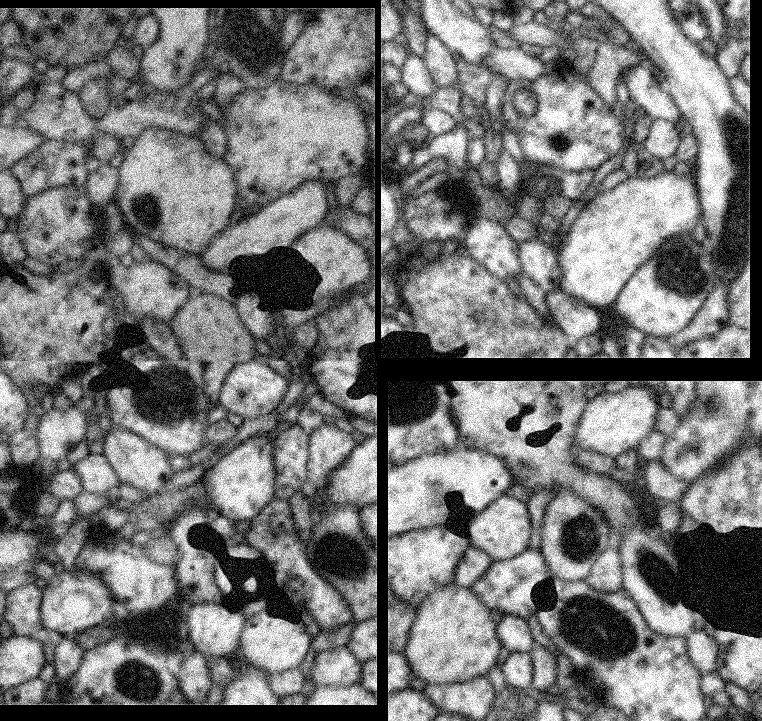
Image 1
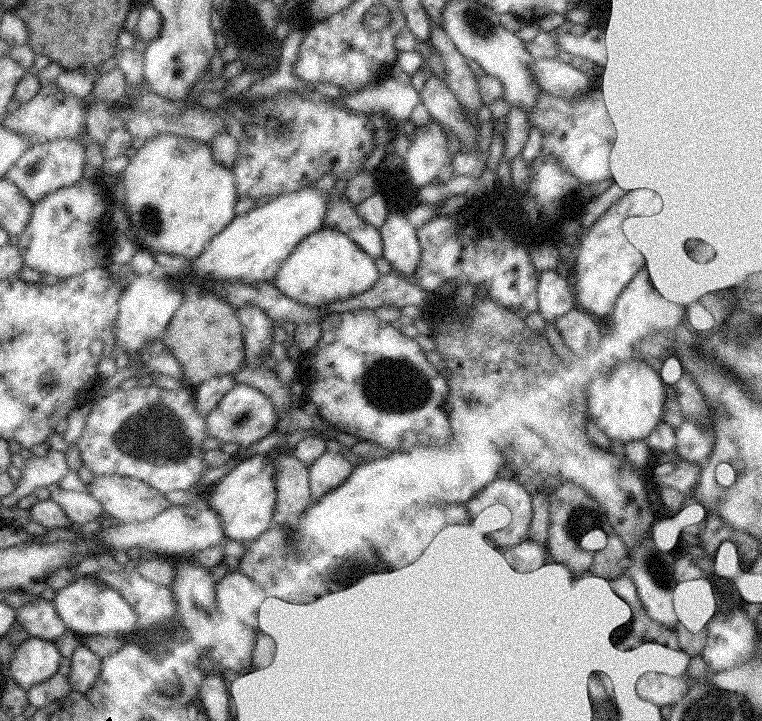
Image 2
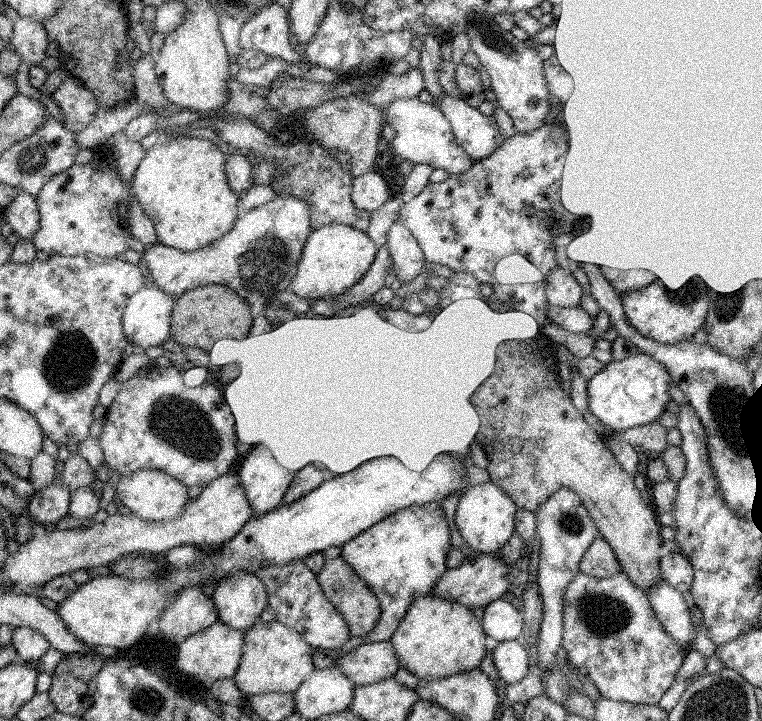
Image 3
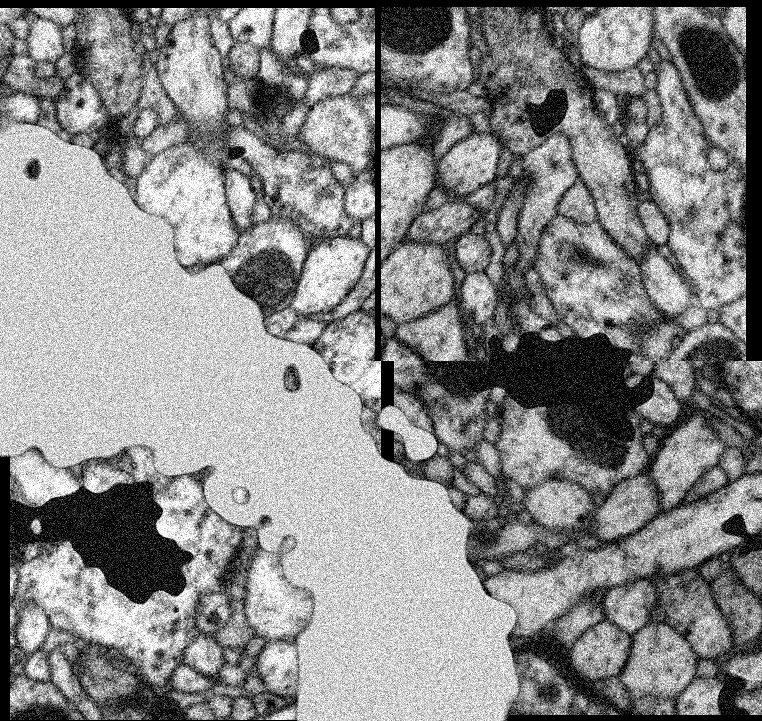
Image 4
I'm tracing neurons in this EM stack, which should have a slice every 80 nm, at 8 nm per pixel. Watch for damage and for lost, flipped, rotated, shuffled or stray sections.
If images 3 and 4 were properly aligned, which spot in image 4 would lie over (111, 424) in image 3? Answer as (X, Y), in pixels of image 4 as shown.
(505, 424)

